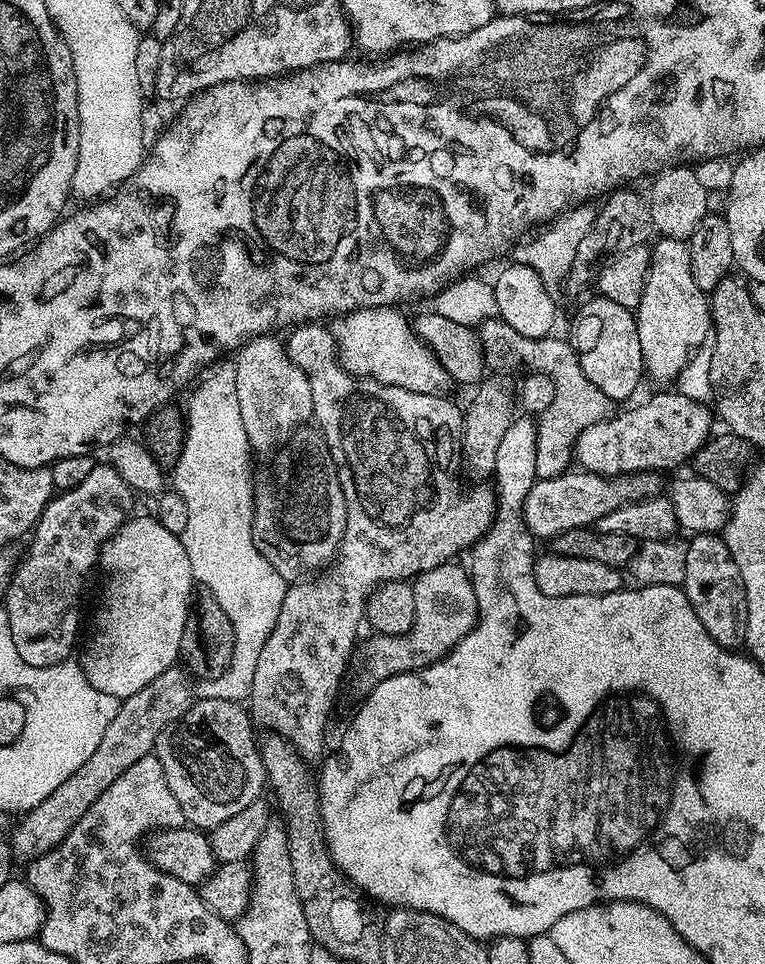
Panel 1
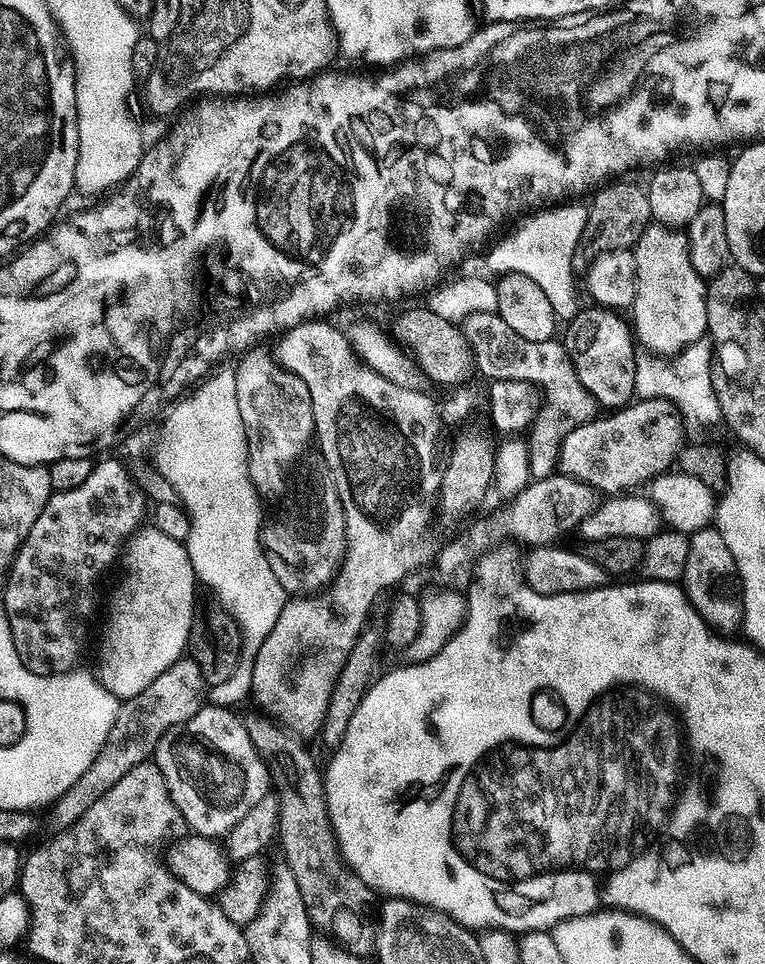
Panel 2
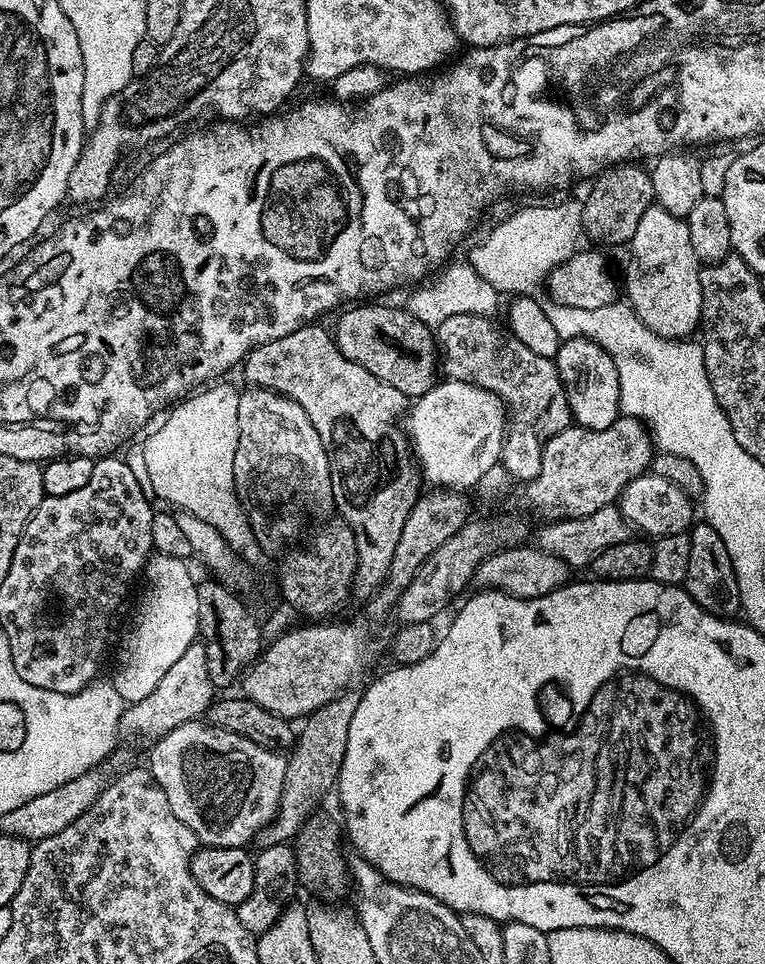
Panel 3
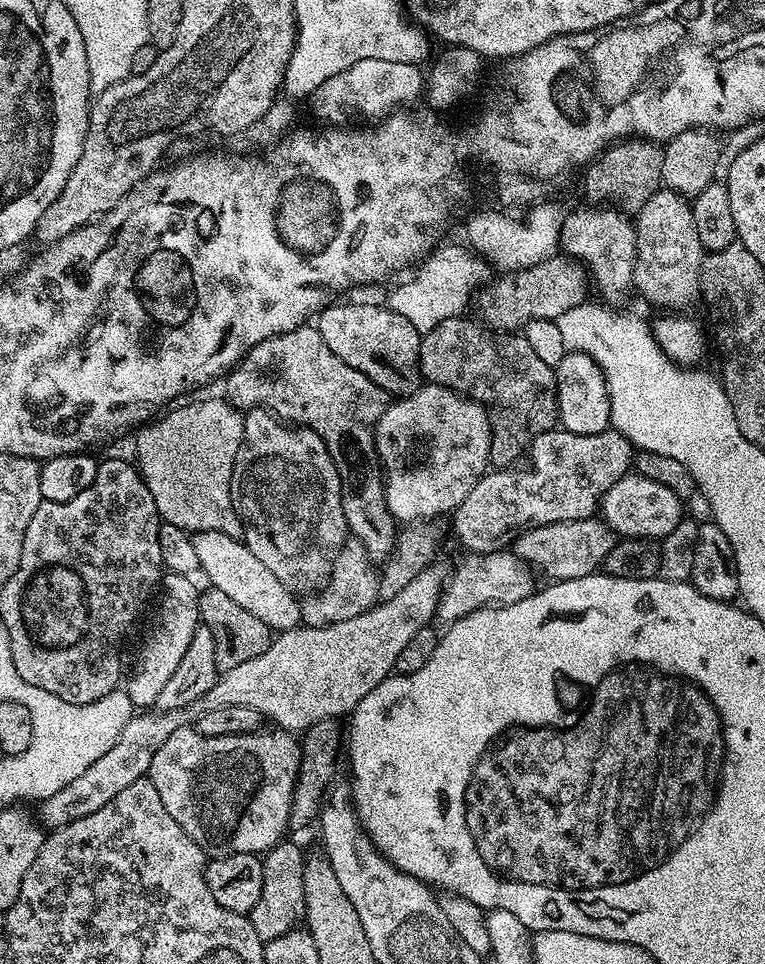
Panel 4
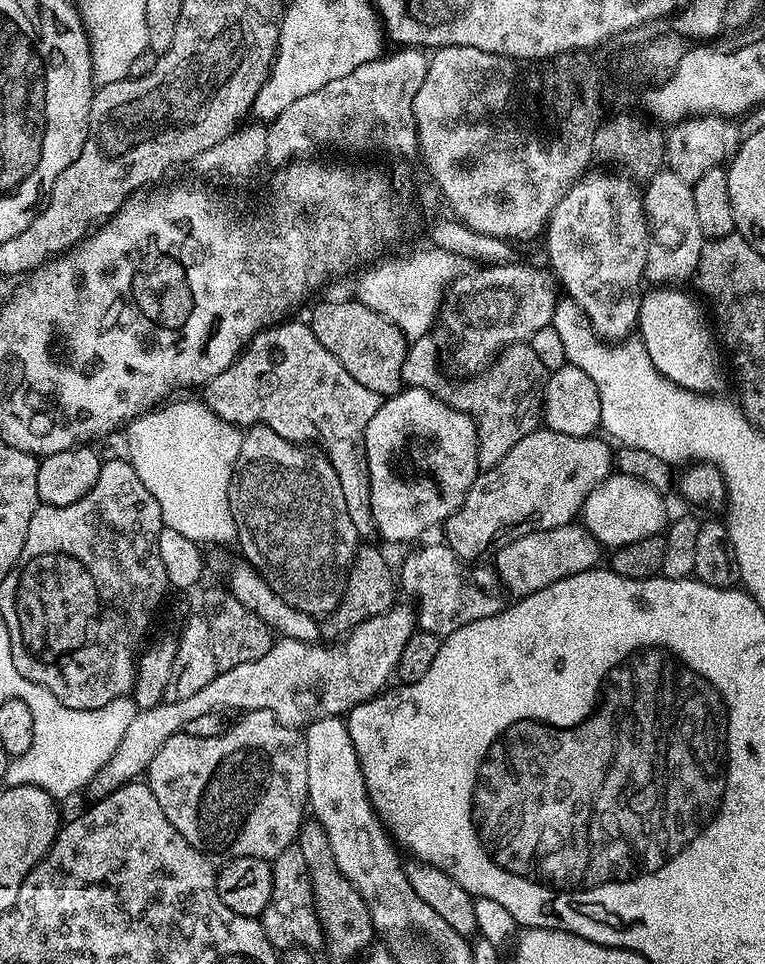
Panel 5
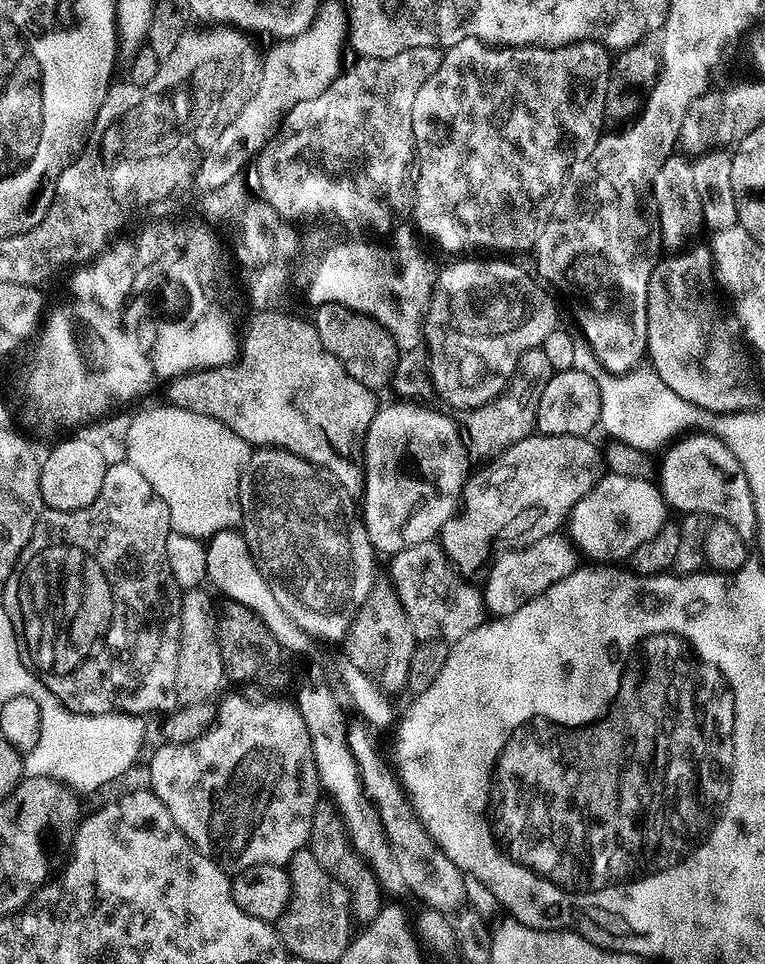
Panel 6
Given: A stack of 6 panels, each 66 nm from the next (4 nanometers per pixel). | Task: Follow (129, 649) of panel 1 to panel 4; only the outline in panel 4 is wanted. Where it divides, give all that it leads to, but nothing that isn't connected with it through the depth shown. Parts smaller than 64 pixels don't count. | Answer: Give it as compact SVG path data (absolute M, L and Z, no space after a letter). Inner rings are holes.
M168 572L167 575L163 577L162 592L164 588L164 597L160 600L160 625L157 626L156 633L145 642L144 649L141 650L140 657L136 660L136 669L133 670L132 677L129 678L128 685L126 685L128 703L129 705L135 706L137 709L148 710L155 705L158 694L162 694L162 689L166 686L166 682L170 682L171 676L174 675L174 670L178 670L178 662L182 662L182 654L186 654L186 646L190 646L190 638L194 638L194 630L200 624L200 592L198 591L198 588L195 588L195 586L192 585L192 582L194 582L192 576L183 576L177 572Z

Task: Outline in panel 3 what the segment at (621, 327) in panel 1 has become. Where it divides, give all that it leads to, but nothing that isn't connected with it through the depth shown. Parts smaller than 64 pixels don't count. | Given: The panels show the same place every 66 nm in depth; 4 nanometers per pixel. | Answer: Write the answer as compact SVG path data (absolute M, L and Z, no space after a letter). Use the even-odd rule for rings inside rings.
M576 336L561 343L554 363L564 383L564 392L568 395L572 419L579 427L606 430L606 426L618 419L621 415L618 370L604 348L585 336Z

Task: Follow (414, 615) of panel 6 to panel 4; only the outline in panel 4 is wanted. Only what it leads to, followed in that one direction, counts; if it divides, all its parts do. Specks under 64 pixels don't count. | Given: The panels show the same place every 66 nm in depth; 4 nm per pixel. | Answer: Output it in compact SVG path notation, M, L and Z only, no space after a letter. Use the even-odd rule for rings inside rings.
M515 551L482 552L468 554L463 558L465 560L453 570L449 580L443 581L440 589L438 616L441 621L460 620L479 608L522 602L522 598L531 596L537 591L537 577L533 569L529 568L523 560L519 560Z

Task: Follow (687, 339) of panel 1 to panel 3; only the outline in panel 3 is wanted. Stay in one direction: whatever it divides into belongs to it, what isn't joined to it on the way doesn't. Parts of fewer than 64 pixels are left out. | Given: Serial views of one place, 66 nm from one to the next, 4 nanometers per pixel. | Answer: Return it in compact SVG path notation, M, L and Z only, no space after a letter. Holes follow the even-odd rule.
M659 206L650 207L639 219L630 247L628 273L624 284L622 280L622 288L628 291L626 300L637 318L667 340L691 337L695 328L697 331L702 314L702 265L690 242L687 219Z

